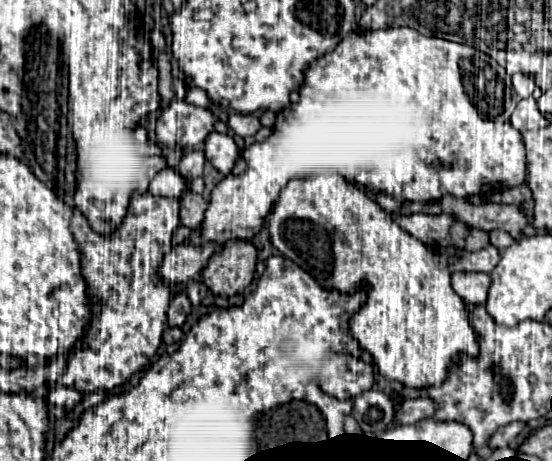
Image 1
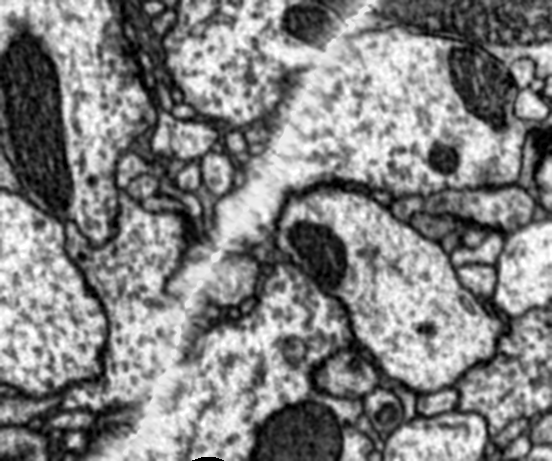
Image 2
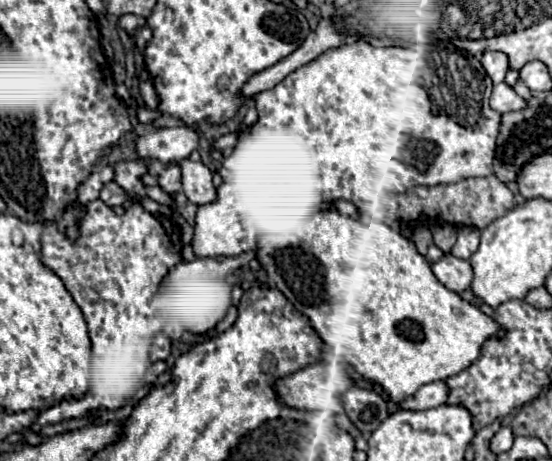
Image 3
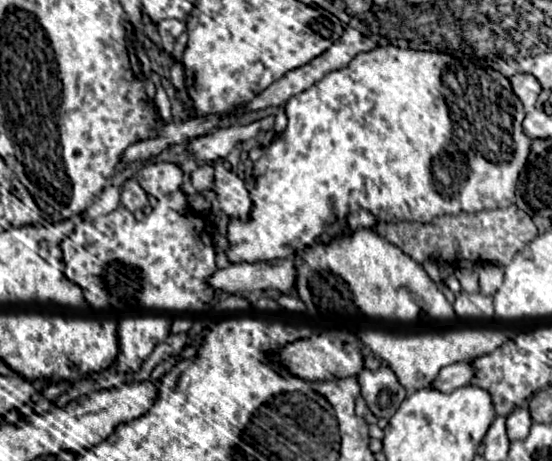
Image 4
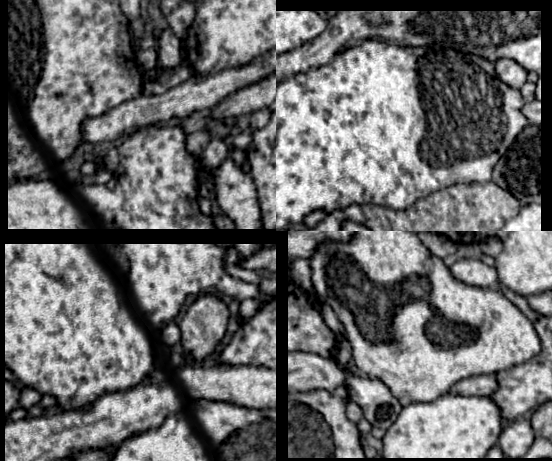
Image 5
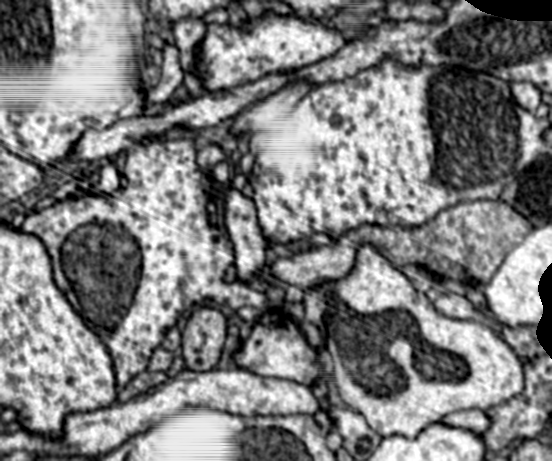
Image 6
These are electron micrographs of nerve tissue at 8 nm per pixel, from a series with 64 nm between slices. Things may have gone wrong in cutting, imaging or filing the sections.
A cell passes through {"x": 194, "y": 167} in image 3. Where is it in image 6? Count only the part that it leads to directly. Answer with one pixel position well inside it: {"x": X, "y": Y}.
{"x": 241, "y": 221}

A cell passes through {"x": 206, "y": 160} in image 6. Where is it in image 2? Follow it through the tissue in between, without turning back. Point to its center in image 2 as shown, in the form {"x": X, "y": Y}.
{"x": 190, "y": 178}

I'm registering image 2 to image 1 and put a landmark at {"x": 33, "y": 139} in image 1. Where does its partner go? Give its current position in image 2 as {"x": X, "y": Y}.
{"x": 25, "y": 165}

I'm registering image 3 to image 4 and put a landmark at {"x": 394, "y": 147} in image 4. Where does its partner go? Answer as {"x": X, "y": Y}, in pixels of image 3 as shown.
{"x": 366, "y": 142}

